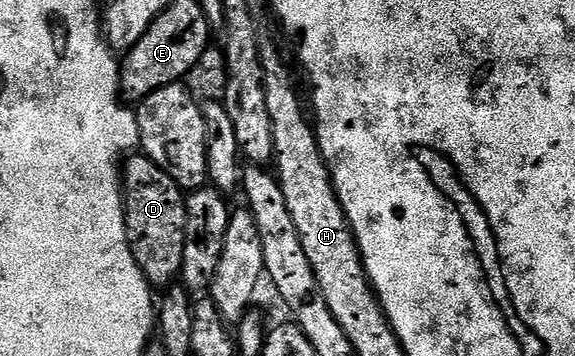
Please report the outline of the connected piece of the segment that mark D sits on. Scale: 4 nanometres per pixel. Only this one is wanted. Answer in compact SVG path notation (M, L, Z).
M131 153L121 167L123 180L123 211L127 214L127 240L133 261L143 271L147 282L155 289L166 289L183 274L185 261L185 225L187 195L145 154Z

